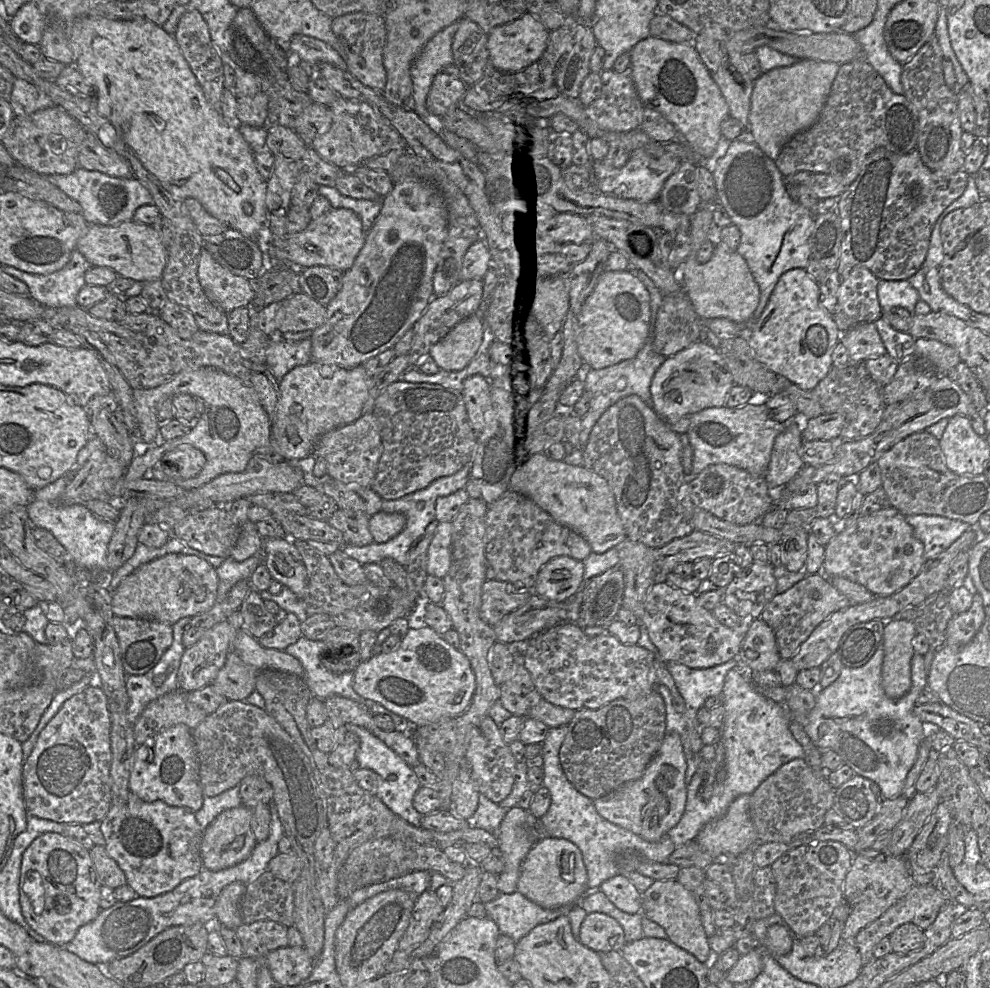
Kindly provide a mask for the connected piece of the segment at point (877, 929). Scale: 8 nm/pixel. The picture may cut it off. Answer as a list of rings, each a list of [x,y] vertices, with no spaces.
[[[932,884],[914,885],[905,896],[856,935],[855,945],[861,955],[863,966],[875,958],[874,950],[878,943],[884,937],[891,936],[901,925],[912,922],[922,930],[926,930],[935,921],[945,902],[944,895]]]

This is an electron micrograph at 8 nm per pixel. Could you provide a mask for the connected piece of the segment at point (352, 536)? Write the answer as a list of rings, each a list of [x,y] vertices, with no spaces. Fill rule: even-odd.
[[[338,508],[327,522],[342,532],[346,545],[365,546],[374,542],[369,520],[364,512]]]

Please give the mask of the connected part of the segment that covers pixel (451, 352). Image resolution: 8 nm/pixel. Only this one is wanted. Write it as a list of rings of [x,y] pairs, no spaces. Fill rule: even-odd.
[[[472,315],[456,324],[440,341],[430,347],[430,356],[440,370],[463,369],[482,341],[482,321]]]

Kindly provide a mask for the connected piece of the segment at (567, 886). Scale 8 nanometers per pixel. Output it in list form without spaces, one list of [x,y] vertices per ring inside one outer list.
[[[541,836],[529,851],[517,882],[517,890],[522,895],[545,909],[574,904],[588,889],[587,871],[579,848],[566,839],[548,836]]]

